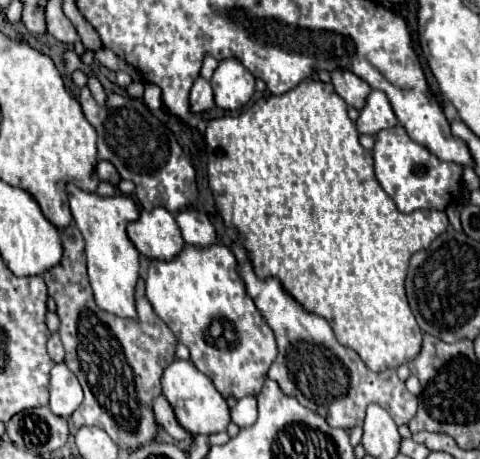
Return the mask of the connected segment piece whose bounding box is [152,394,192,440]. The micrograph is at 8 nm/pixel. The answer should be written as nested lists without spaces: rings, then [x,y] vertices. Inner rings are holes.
[[[162,394],[154,398],[154,402],[152,402],[152,412],[154,412],[154,418],[156,418],[158,426],[164,428],[174,440],[192,438],[192,436],[176,422],[176,416],[172,414],[172,406],[168,404],[168,400],[166,400]]]

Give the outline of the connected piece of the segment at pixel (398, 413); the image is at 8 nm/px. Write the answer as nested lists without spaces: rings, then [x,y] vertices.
[[[232,244],[232,252],[238,260],[238,272],[246,284],[248,296],[276,336],[278,356],[270,366],[268,378],[278,382],[286,396],[294,396],[302,406],[320,414],[332,428],[350,430],[362,426],[366,406],[372,402],[386,408],[398,426],[408,424],[414,418],[418,400],[406,390],[404,382],[400,382],[396,370],[372,372],[352,348],[346,348],[336,340],[330,324],[322,316],[304,310],[302,304],[284,290],[278,278],[258,280],[248,252],[242,246]]]

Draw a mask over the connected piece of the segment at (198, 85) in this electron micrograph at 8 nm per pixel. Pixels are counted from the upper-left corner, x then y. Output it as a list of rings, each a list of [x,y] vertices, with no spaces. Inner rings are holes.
[[[202,76],[196,78],[192,90],[190,90],[190,112],[206,112],[214,106],[214,94],[210,88],[210,82]]]

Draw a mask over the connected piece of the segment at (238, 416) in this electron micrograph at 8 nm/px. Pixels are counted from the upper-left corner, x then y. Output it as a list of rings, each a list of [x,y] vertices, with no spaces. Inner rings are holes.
[[[242,398],[232,408],[232,422],[242,426],[252,426],[256,422],[256,400],[254,398]]]

